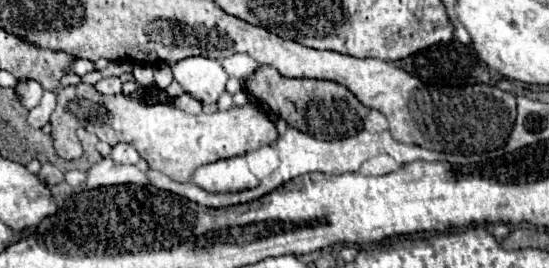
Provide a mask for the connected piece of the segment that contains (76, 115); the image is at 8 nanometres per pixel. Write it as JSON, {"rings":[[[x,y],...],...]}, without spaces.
{"rings":[[[76,84],[58,90],[58,106],[50,118],[54,150],[64,160],[74,160],[82,156],[80,140],[76,138],[76,128],[86,128],[96,134],[102,142],[110,146],[118,142],[132,144],[138,154],[148,162],[150,170],[158,170],[170,176],[174,182],[190,182],[194,172],[210,162],[234,158],[270,146],[278,140],[276,124],[268,110],[264,110],[256,100],[248,100],[244,106],[232,106],[230,110],[216,110],[212,114],[186,114],[174,104],[158,102],[144,104],[124,94],[104,96],[94,92],[88,84]]]}

